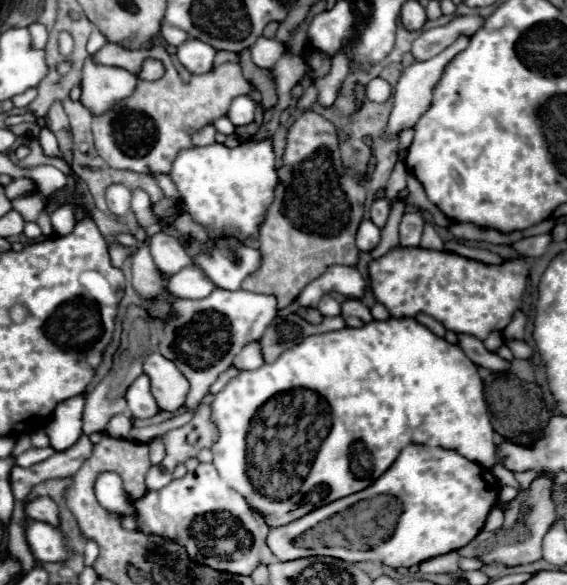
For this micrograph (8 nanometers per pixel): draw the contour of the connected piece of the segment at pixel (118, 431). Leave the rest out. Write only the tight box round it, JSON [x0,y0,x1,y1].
[106,414,132,438]

